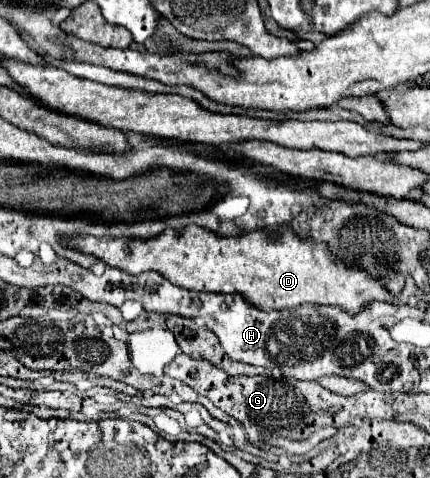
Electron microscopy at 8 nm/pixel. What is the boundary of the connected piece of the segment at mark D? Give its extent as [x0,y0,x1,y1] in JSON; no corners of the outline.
[66,225,392,313]

